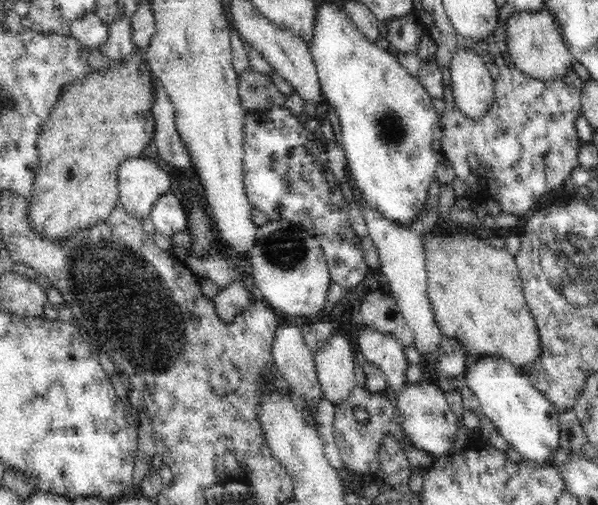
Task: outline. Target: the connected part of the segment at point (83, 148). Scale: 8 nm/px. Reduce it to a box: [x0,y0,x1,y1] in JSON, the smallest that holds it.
[28,48,156,241]

